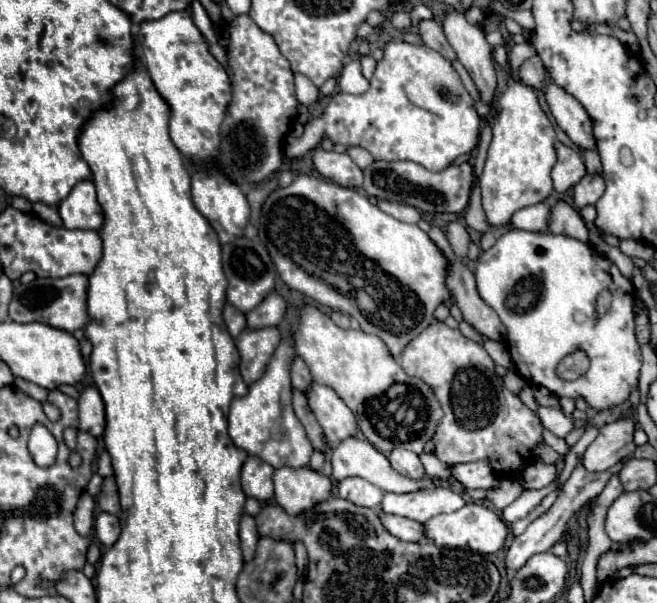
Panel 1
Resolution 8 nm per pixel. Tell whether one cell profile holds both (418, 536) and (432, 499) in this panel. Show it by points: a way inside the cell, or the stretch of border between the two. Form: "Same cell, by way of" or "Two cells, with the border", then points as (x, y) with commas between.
Two cells, with the border (378, 508), (382, 509), (385, 513), (397, 514), (398, 516), (406, 517), (410, 520), (415, 520), (416, 522), (423, 523)

